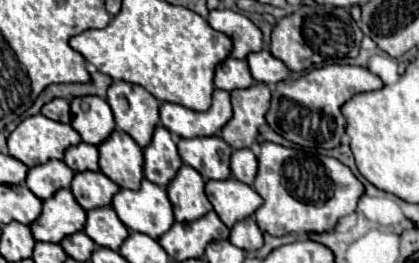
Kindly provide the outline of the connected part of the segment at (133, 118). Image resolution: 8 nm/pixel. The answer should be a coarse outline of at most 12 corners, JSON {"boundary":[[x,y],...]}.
{"boundary":[[114,82],[108,104],[116,128],[146,148],[158,100],[138,84]]}

